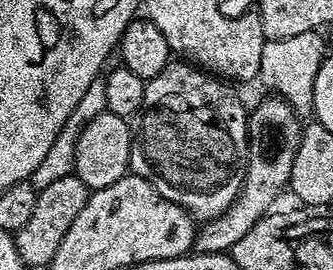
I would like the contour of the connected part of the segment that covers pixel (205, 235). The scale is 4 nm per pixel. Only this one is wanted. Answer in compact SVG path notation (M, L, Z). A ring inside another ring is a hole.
M267 96L264 102L259 102L247 116L247 156L243 172L243 186L239 194L225 208L225 212L218 214L216 218L206 219L195 231L196 254L221 254L230 252L233 244L257 224L266 214L272 213L275 201L282 190L288 189L293 172L293 160L297 152L297 144L301 140L300 115L294 107L284 98Z

